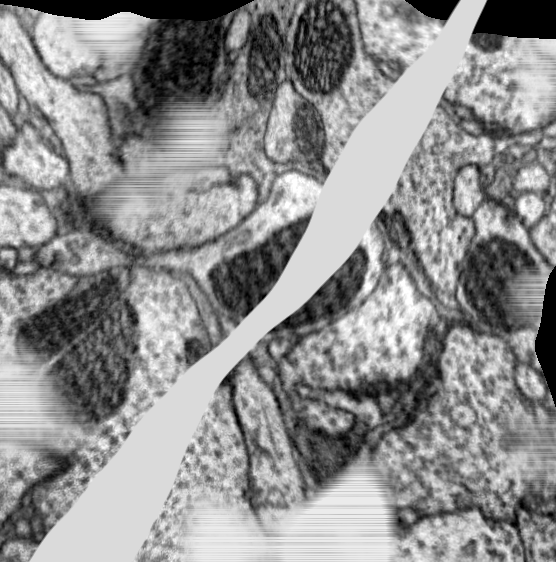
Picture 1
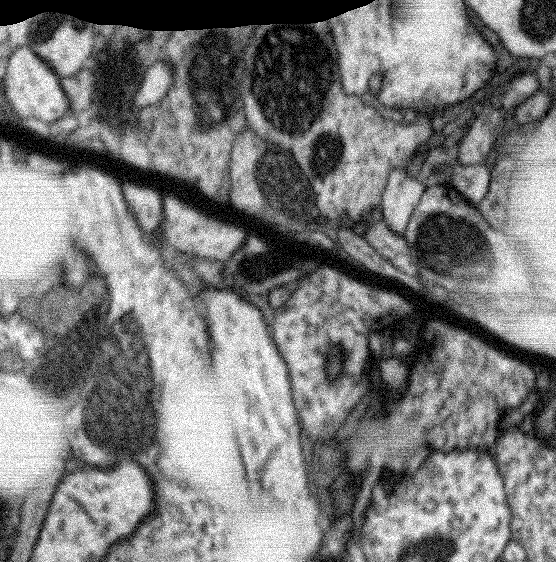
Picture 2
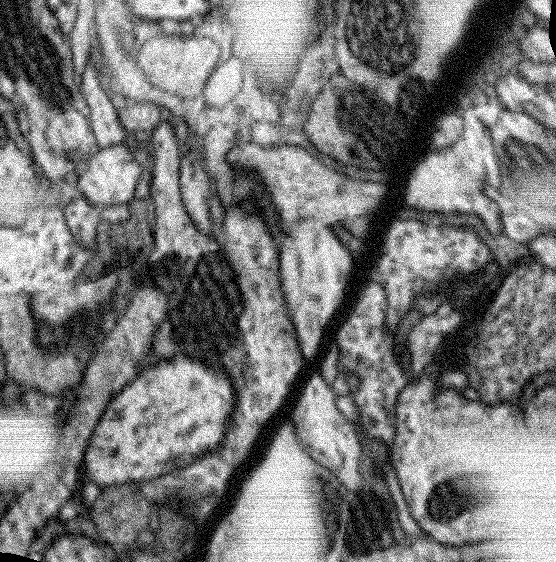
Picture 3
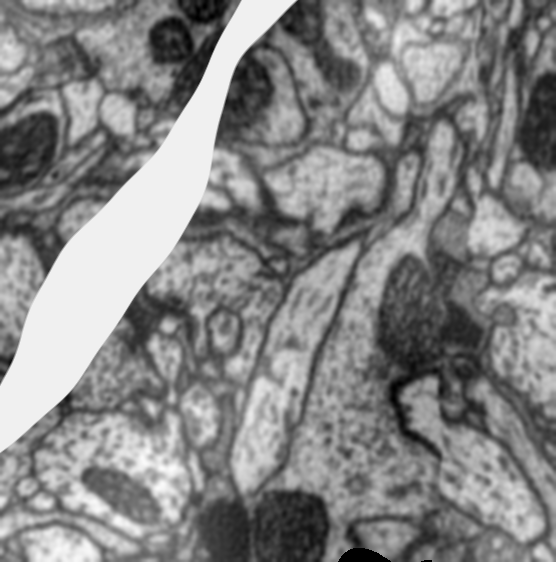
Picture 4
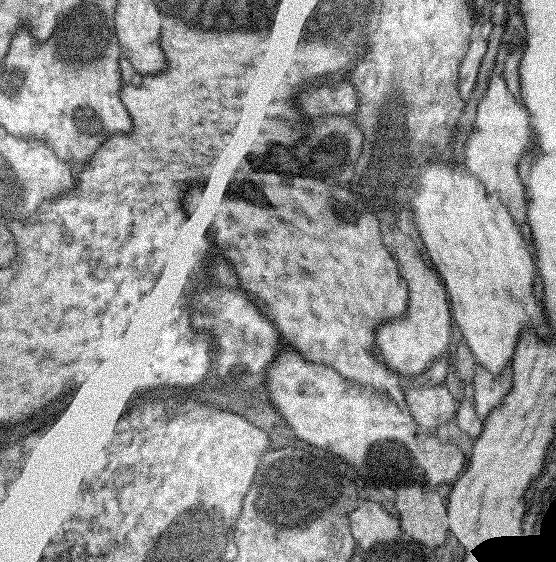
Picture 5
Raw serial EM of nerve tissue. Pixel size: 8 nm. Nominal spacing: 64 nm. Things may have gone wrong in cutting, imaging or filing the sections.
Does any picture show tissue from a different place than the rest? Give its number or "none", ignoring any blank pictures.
5

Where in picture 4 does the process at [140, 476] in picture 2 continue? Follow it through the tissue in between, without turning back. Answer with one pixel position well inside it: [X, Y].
[472, 471]

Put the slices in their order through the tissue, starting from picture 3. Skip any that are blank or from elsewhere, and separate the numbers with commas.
3, 4, 2, 1

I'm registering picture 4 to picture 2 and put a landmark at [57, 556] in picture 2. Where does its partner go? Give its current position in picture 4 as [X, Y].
[528, 518]

